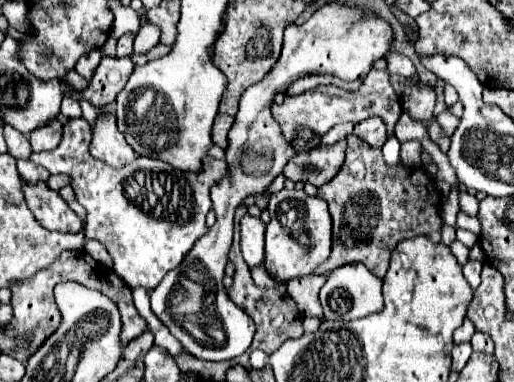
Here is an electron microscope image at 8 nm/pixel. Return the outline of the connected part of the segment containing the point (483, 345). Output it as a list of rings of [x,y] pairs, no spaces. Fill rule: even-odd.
[[[475,332],[471,338],[473,350],[483,350],[483,352],[493,352],[493,340],[491,336],[485,336],[483,332]]]

